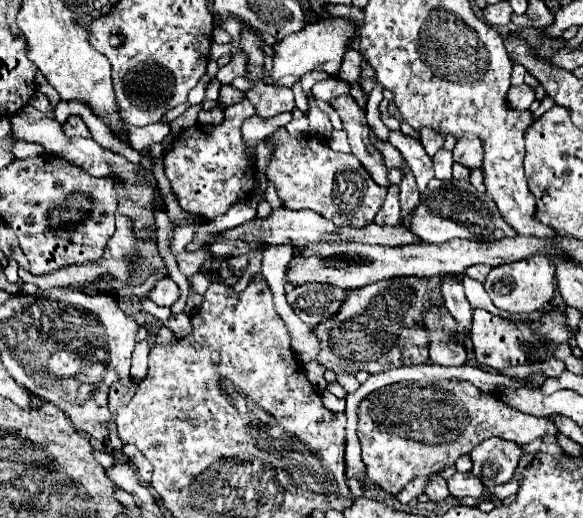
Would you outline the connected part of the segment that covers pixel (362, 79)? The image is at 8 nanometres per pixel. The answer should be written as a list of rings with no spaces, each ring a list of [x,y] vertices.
[[[363,60],[361,62],[361,76],[359,76],[359,86],[361,86],[361,90],[365,92],[365,96],[369,96],[371,94],[371,90],[375,88],[375,84],[377,84],[377,74],[375,74],[375,70]]]

